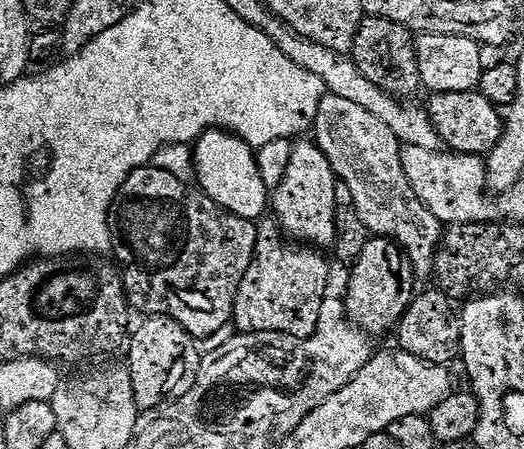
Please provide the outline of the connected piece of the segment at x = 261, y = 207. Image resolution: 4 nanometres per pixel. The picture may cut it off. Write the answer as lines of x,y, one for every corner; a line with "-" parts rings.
211,130
193,145
197,187
221,208
245,220
261,221
268,212
268,189
260,174
255,149
247,140
229,130

